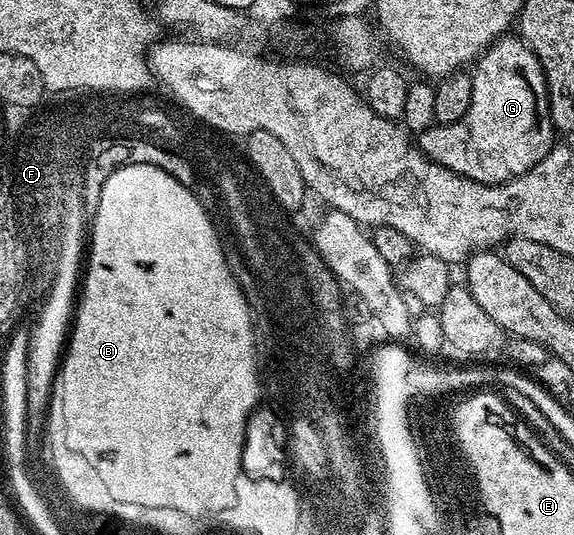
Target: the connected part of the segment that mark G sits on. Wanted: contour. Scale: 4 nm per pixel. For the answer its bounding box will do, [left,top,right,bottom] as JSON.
[417,34,557,184]

